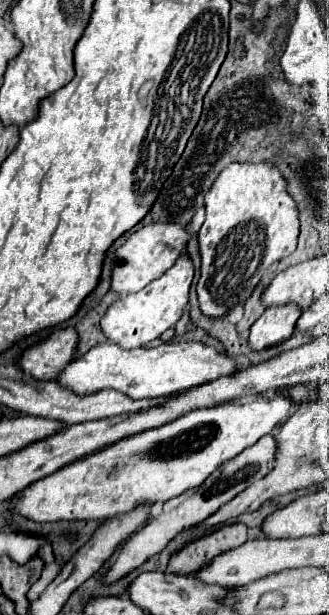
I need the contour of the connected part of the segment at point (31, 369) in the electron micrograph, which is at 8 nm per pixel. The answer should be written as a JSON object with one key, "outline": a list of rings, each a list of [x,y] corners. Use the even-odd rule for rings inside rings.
{"outline":[[[75,328],[57,330],[41,344],[27,348],[19,358],[19,364],[29,376],[55,382],[57,374],[61,374],[61,368],[65,368],[73,360],[77,344],[79,338]]]}

